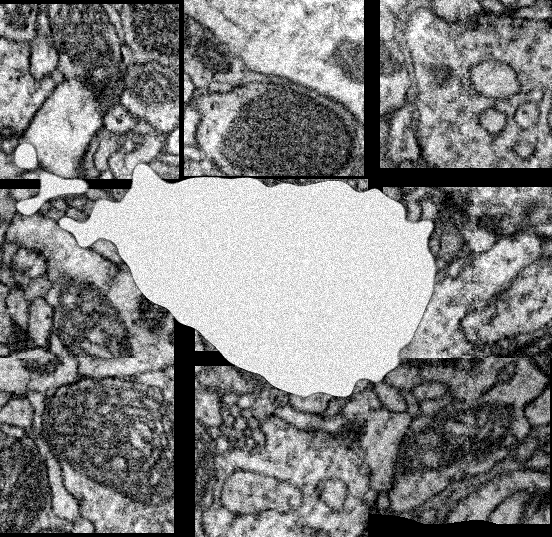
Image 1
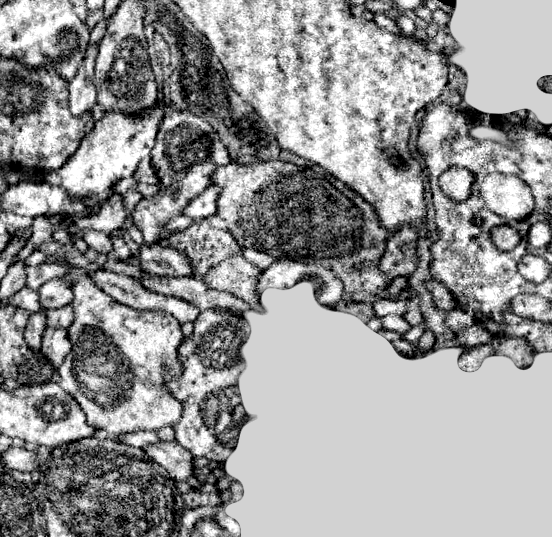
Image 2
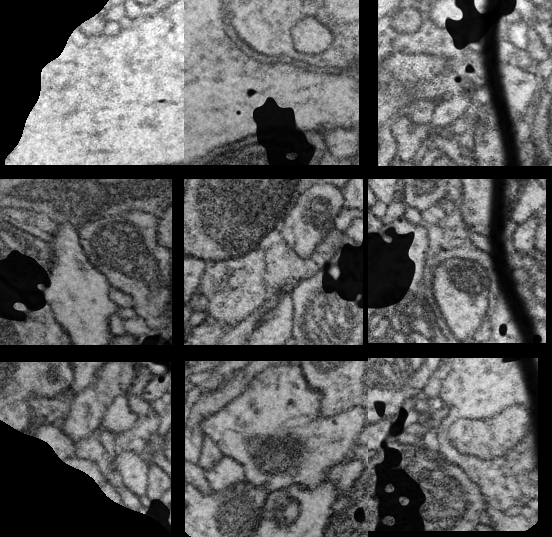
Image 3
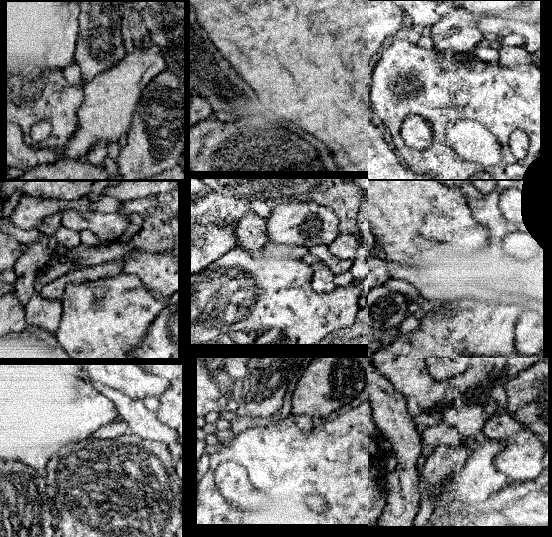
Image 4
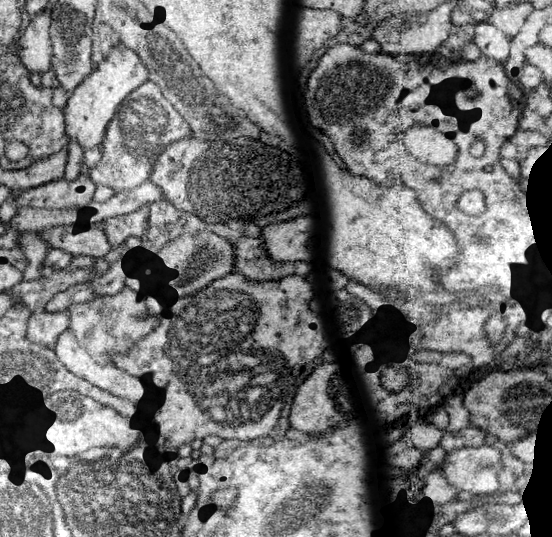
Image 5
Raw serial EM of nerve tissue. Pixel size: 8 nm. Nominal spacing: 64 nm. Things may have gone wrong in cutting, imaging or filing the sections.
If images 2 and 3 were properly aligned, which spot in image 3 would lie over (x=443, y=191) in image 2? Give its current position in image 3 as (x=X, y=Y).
(x=312, y=49)

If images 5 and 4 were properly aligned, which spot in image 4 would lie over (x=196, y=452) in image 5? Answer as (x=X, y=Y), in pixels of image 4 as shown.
(x=208, y=425)

